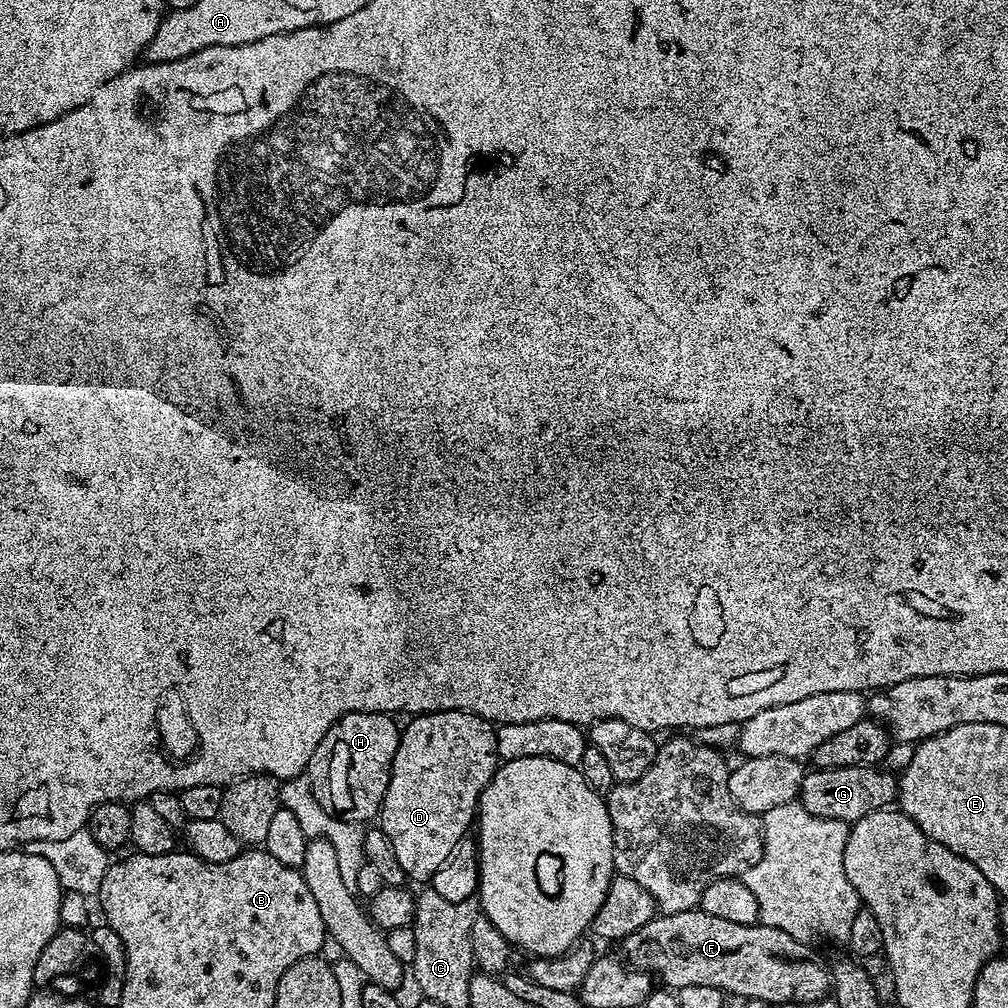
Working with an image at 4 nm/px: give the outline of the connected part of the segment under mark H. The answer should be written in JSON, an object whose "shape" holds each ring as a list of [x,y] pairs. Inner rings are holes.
{"shape":[[[348,712],[328,727],[328,732],[322,738],[322,742],[318,742],[306,769],[310,786],[314,790],[314,798],[318,798],[318,806],[322,806],[326,814],[339,820],[353,822],[375,821],[379,817],[390,782],[394,754],[398,750],[400,741],[401,729],[398,724],[396,728],[392,720],[395,719],[383,712]]]}

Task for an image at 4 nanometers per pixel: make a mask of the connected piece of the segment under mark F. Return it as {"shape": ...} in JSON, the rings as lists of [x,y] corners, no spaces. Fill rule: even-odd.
{"shape":[[[691,908],[678,914],[657,914],[653,920],[646,922],[646,926],[642,926],[642,930],[634,930],[634,934],[630,934],[622,941],[622,948],[624,948],[622,956],[633,969],[651,974],[657,981],[660,979],[664,983],[661,985],[667,986],[672,990],[679,990],[686,986],[710,986],[716,987],[729,997],[744,996],[743,999],[745,1001],[758,1000],[764,1006],[768,1006],[768,1004],[796,1004],[796,1006],[802,1006],[806,1002],[818,1002],[825,999],[832,992],[831,971],[827,967],[823,968],[814,957],[808,956],[808,947],[809,945],[805,941],[795,940],[793,936],[786,934],[786,930],[778,930],[774,926],[766,926],[759,922],[754,924],[726,922],[726,918],[714,918],[714,914],[706,914],[696,908]]]}

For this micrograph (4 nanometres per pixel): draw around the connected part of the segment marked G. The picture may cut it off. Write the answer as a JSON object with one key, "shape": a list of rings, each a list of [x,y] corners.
{"shape":[[[842,766],[841,768],[816,768],[805,771],[800,787],[798,803],[810,810],[818,818],[845,820],[849,826],[857,820],[866,818],[871,812],[883,812],[898,800],[898,780],[891,771],[880,766],[859,768]]]}

